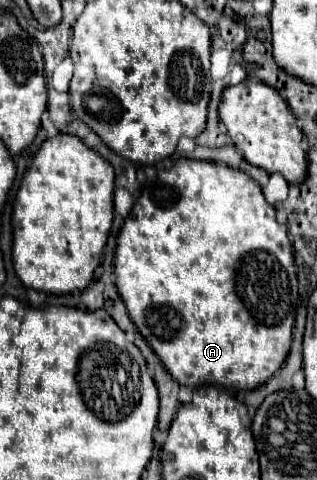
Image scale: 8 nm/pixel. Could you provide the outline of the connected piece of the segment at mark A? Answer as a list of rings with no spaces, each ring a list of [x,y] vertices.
[[[179,159],[171,169],[157,173],[157,177],[145,187],[131,213],[127,215],[121,233],[117,237],[115,249],[115,275],[117,275],[117,291],[129,311],[131,321],[137,325],[139,333],[151,345],[151,349],[161,359],[163,367],[179,385],[199,387],[203,383],[219,385],[219,387],[235,387],[235,389],[255,389],[263,385],[273,373],[281,367],[287,357],[291,345],[291,333],[295,325],[295,307],[299,305],[297,297],[297,277],[293,271],[293,249],[287,237],[287,227],[277,221],[275,207],[265,201],[265,195],[255,179],[245,175],[239,169],[211,163],[211,161],[195,161],[195,159]]]

